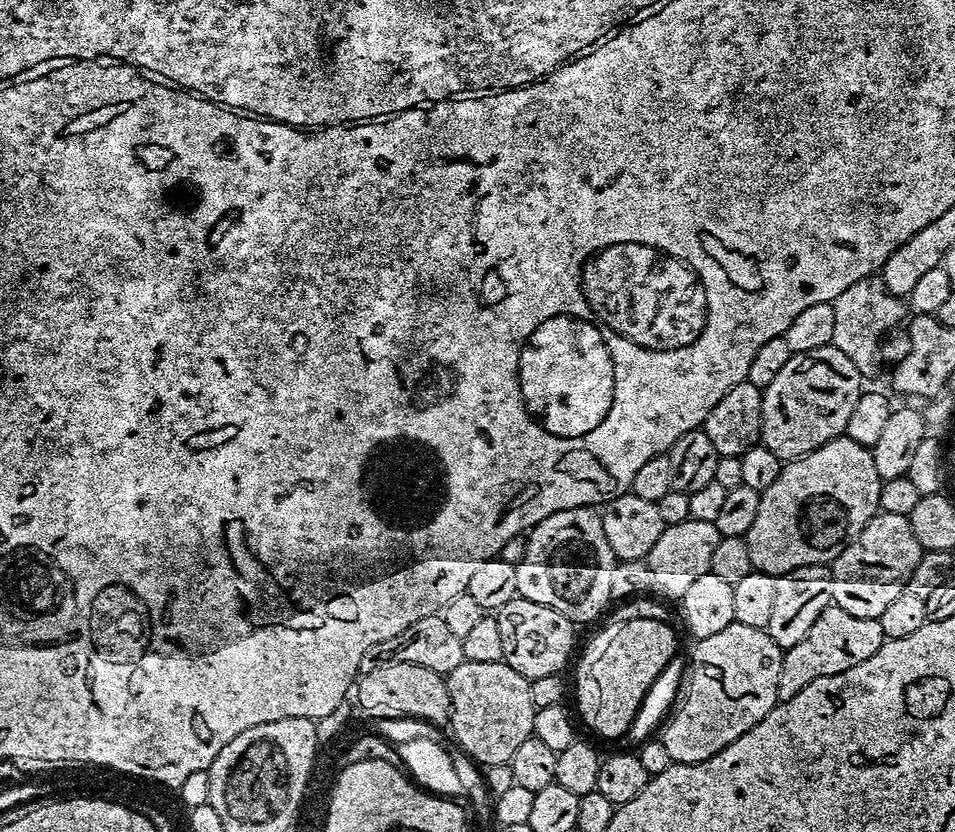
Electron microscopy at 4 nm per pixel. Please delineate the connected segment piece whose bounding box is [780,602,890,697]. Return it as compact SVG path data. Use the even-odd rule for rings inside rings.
M835 602L828 604L826 610L818 614L818 622L810 626L810 634L806 634L806 638L802 638L798 646L783 653L780 696L789 696L802 690L806 682L819 676L831 676L833 672L844 672L847 668L853 668L855 664L871 658L889 638L881 617L854 614L854 610Z

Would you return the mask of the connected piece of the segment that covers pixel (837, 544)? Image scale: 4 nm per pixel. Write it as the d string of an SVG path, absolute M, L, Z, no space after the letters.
M847 430L835 432L818 446L787 457L781 463L778 474L774 474L774 478L762 489L758 514L754 514L754 522L750 522L746 533L752 567L779 574L811 560L835 561L836 556L842 554L854 538L858 538L874 513L881 511L884 477L884 473L878 470L878 462L874 462L872 445L862 442L862 438L854 438L854 434Z

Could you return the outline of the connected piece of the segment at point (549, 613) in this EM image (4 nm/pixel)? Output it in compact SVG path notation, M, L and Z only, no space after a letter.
M513 602L499 611L502 622L503 659L517 668L523 676L564 672L568 659L572 656L572 647L576 644L576 632L573 621L558 610L541 604Z

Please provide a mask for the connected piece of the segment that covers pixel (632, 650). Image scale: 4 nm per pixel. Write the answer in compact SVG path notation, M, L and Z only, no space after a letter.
M639 616L619 621L617 628L589 638L580 656L580 673L576 680L574 676L574 696L580 699L578 712L585 725L593 724L602 735L618 738L630 730L646 694L662 670L678 656L676 632L670 625L668 620Z

